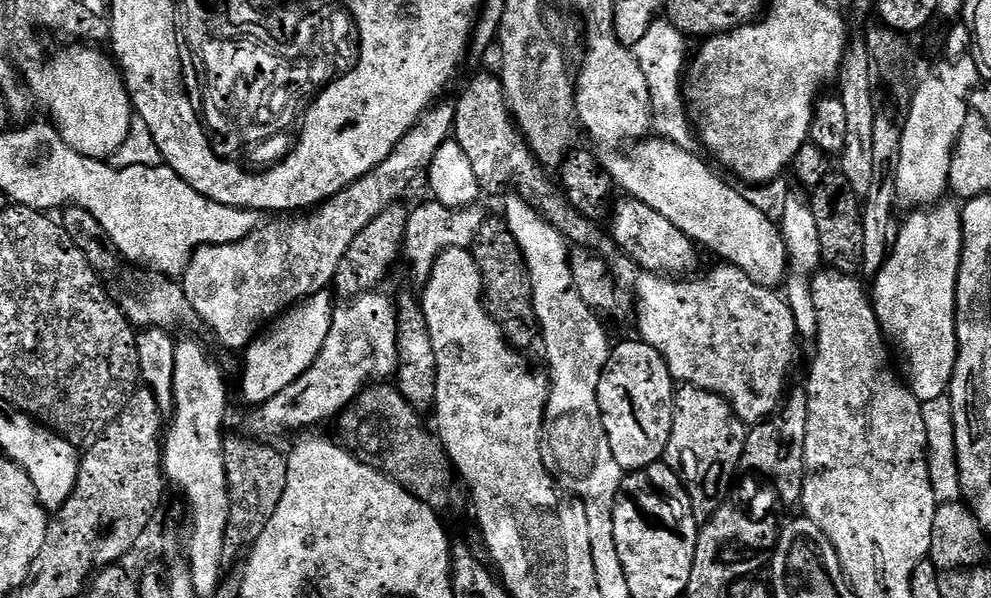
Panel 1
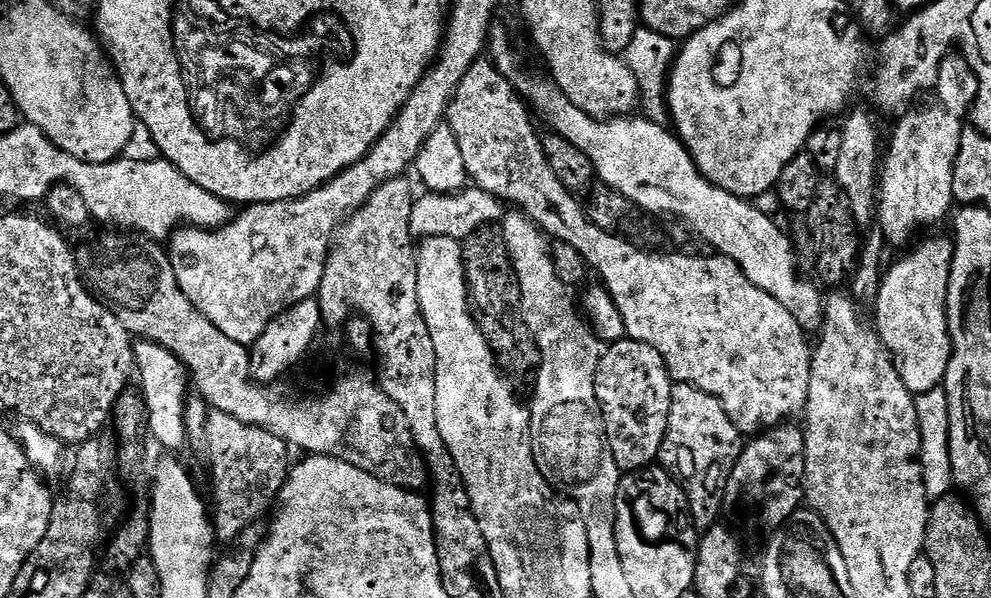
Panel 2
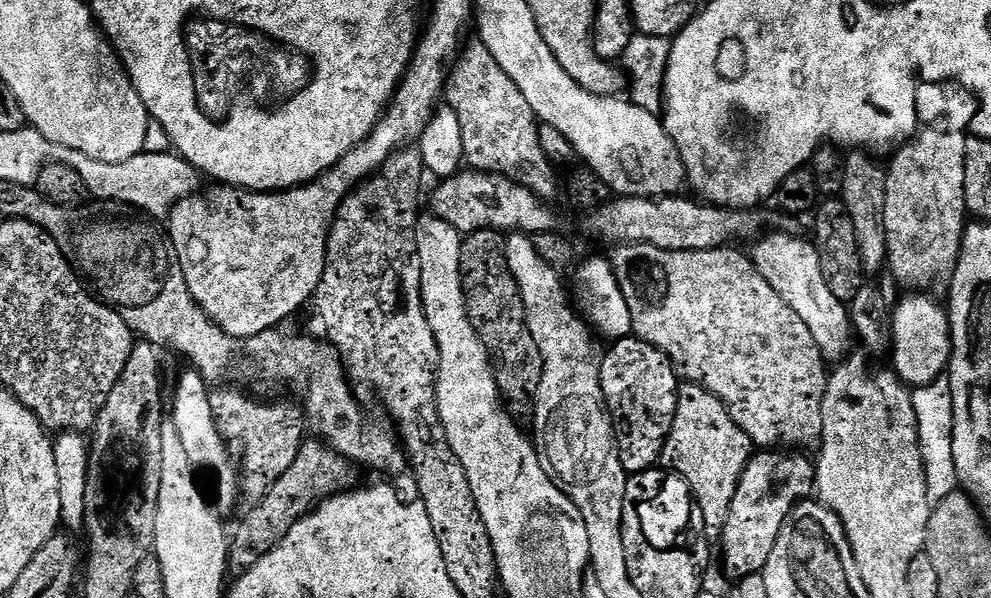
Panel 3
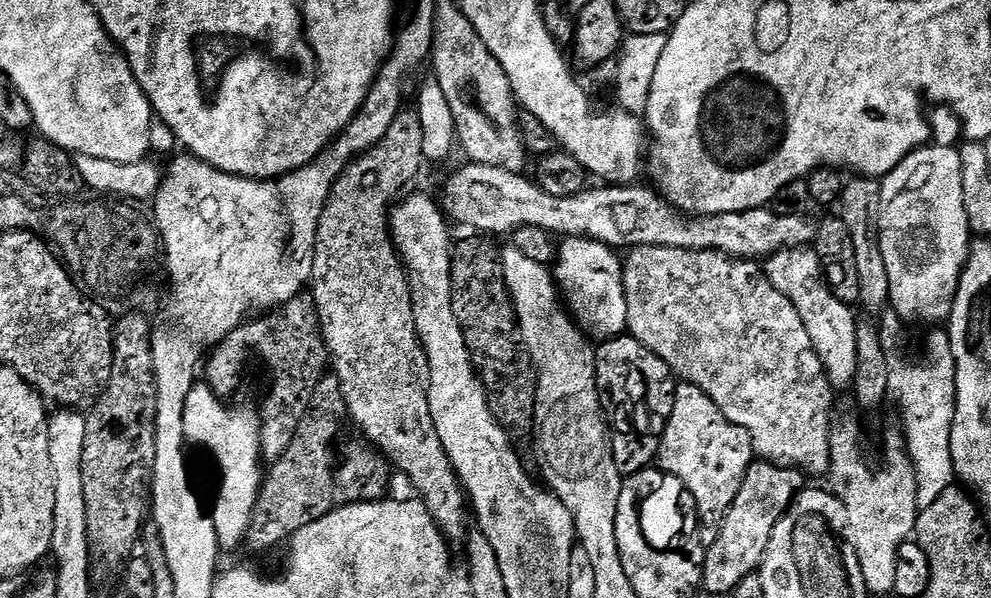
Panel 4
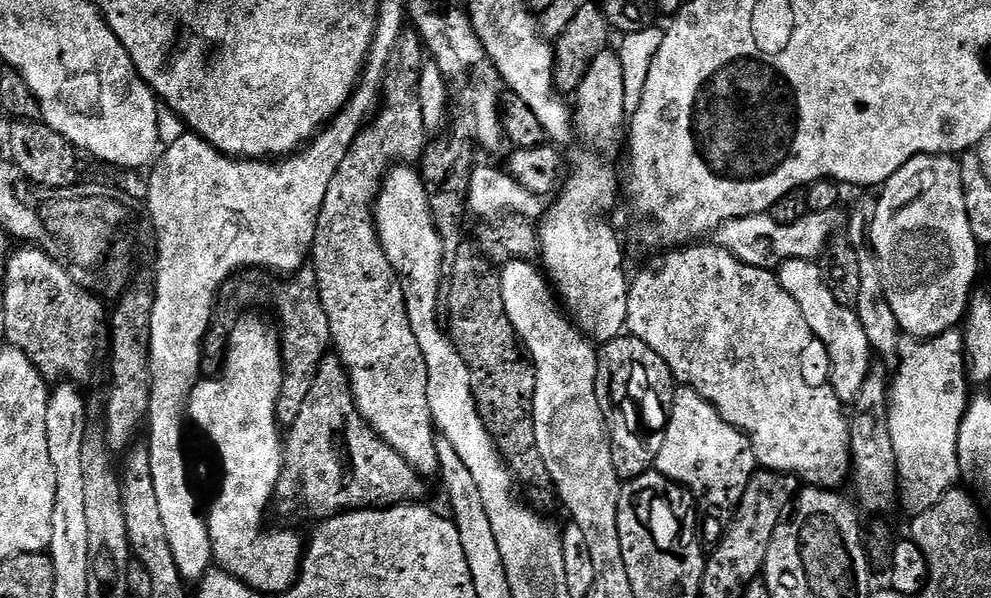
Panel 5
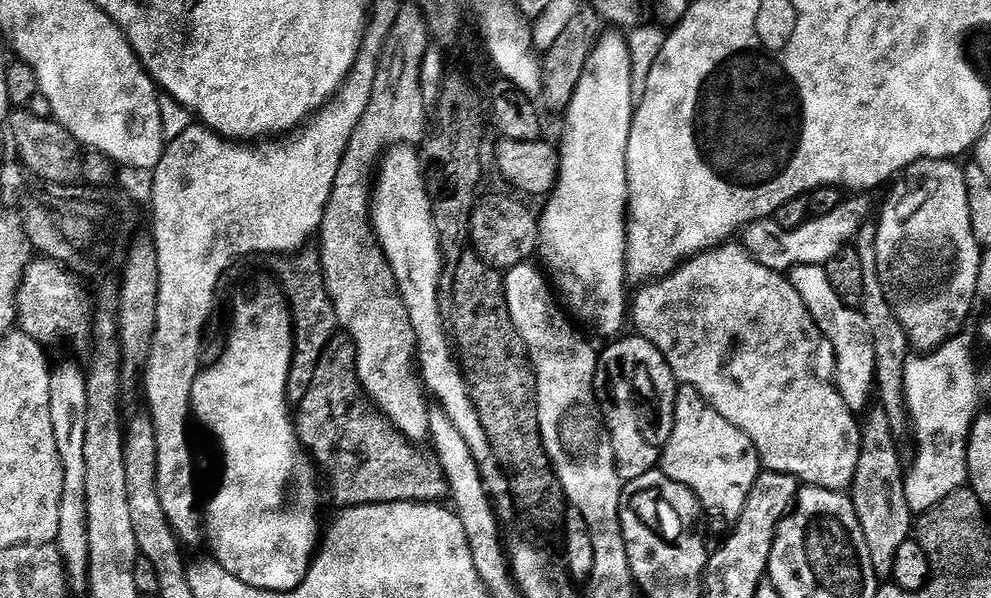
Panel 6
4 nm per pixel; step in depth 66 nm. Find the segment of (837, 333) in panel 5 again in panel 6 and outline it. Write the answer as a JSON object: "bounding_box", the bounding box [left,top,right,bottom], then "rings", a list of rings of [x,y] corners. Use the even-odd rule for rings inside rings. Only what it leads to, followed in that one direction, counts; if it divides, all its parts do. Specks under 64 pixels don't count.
{"bounding_box":[790,264,876,414],"rings":[[[799,264],[792,269],[790,279],[802,302],[806,302],[806,310],[810,310],[814,322],[822,330],[824,337],[832,343],[836,355],[834,383],[837,392],[853,414],[863,413],[869,407],[868,399],[873,399],[876,383],[874,342],[870,338],[863,312],[847,308],[842,298],[834,294],[834,286],[830,286],[830,278],[826,278],[824,269],[819,264]]]}

